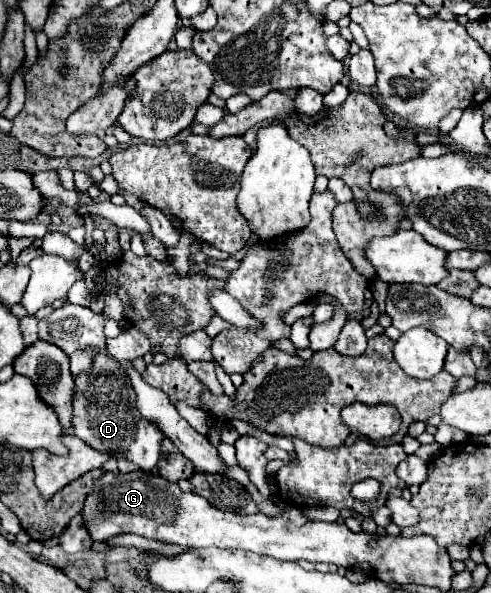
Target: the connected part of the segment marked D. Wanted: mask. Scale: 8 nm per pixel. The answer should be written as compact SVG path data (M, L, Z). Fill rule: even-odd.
M98 358L92 360L94 368L90 374L76 376L76 390L74 390L74 412L72 412L72 426L74 434L90 444L94 450L104 452L114 458L126 458L134 462L144 472L156 472L160 466L162 456L162 440L164 434L150 422L138 414L134 406L134 388L122 366L112 358Z

